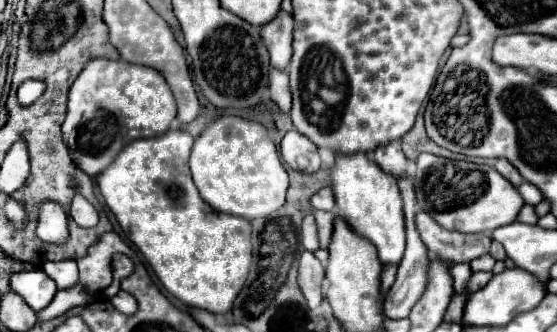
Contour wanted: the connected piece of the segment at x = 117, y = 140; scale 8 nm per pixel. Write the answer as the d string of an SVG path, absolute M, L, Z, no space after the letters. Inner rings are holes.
M92 59L70 89L62 135L72 161L94 179L134 139L164 135L174 117L176 103L172 91L156 69L124 61ZM102 109L104 115L100 115Z

